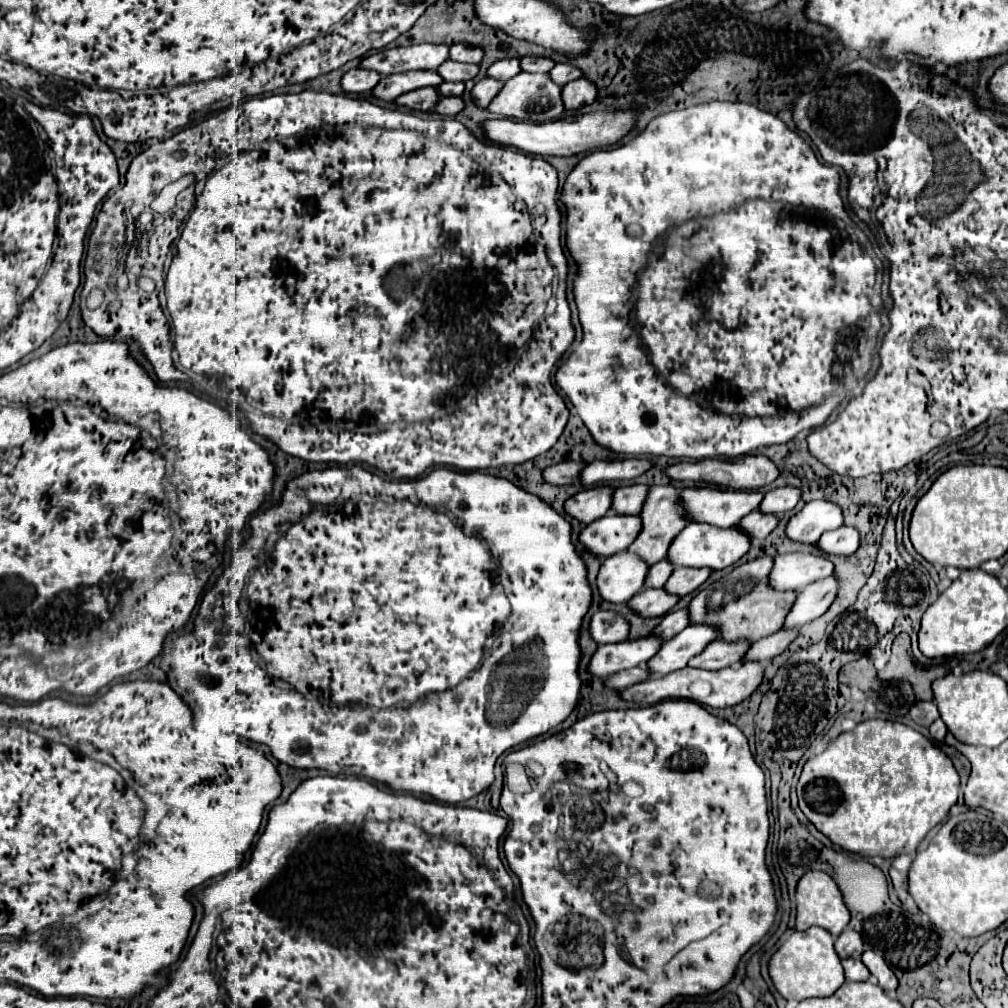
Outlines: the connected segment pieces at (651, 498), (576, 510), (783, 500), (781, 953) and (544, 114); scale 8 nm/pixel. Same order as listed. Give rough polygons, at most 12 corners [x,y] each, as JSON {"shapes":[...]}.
{"shapes":[[[651,486],[643,530],[627,550],[647,564],[691,522],[679,488]],[[593,486],[565,502],[565,510],[591,524],[611,510],[611,486]],[[797,486],[771,488],[759,510],[783,514],[797,506],[803,490]],[[793,932],[769,974],[785,1000],[831,996],[843,982],[835,938]],[[521,72],[487,108],[547,122],[565,112],[549,74]]]}

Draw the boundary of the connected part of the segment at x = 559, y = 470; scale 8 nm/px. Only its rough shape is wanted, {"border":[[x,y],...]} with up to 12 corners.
{"border":[[587,462],[549,466],[543,478],[549,484],[575,484]]}

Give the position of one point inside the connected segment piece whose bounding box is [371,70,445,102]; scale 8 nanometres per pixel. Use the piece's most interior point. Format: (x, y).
(391, 87)

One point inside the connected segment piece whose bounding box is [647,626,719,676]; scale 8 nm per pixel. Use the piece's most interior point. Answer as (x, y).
(674, 655)

